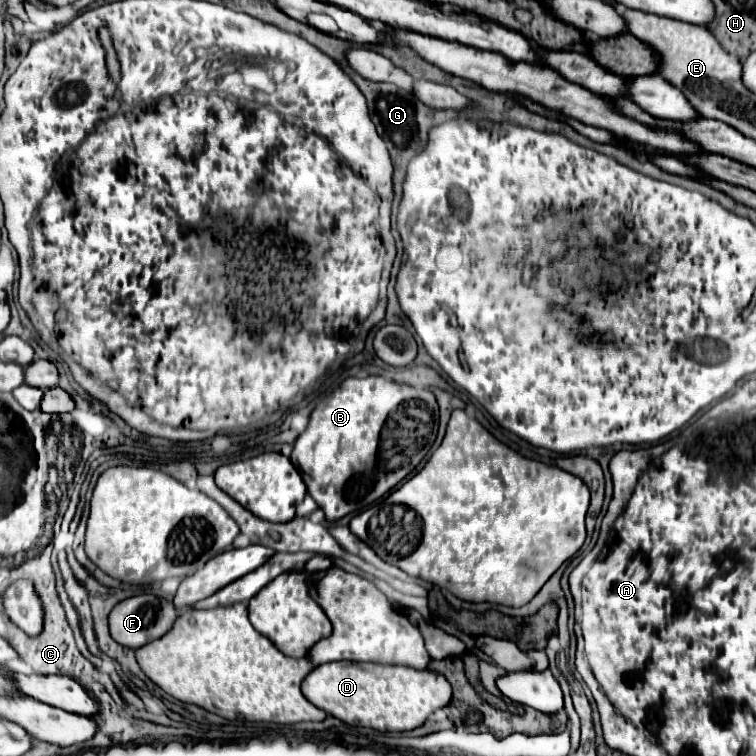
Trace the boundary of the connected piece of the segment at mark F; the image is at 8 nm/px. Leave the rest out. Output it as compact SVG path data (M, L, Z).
M143 593L137 597L129 597L113 607L113 611L109 613L109 633L119 645L129 649L139 649L145 643L151 643L153 639L165 635L175 619L177 619L177 611L171 601L159 599L153 593Z

